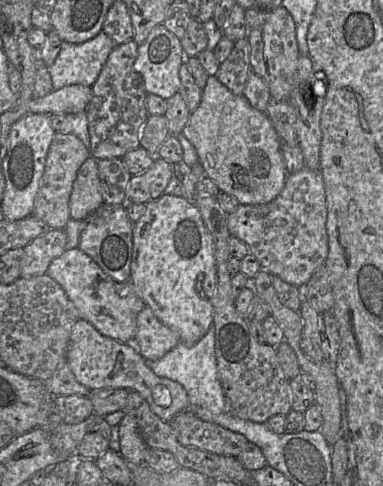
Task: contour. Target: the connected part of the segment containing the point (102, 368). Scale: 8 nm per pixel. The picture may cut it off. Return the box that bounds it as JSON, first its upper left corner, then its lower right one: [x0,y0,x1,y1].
[66,318,189,422]

